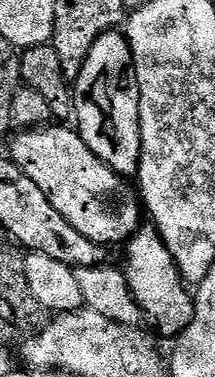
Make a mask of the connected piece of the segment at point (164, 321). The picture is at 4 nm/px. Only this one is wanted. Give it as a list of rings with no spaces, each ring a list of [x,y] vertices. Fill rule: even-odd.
[[[141,228],[132,235],[127,243],[129,288],[136,298],[136,303],[145,315],[152,317],[152,322],[164,334],[181,334],[194,316],[194,298],[189,287],[180,275],[176,261],[170,256],[166,244],[155,228]],[[188,289],[188,290],[187,290]]]

